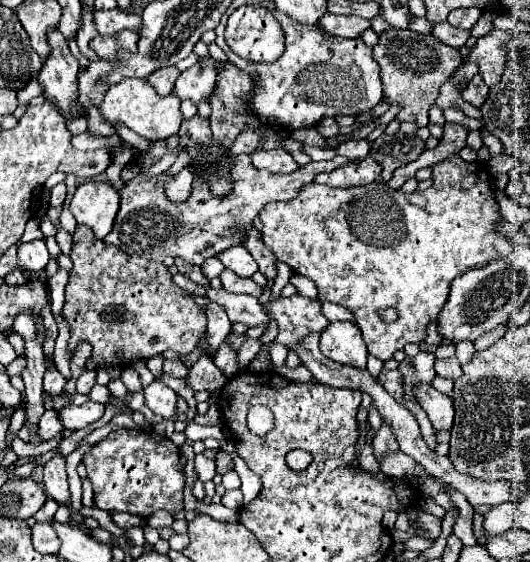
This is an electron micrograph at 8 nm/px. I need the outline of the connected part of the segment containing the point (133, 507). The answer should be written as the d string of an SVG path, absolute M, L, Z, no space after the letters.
M127 428L113 430L83 456L83 464L95 490L95 506L101 510L129 512L143 518L157 510L171 514L183 510L185 474L179 462L179 448L161 434Z

